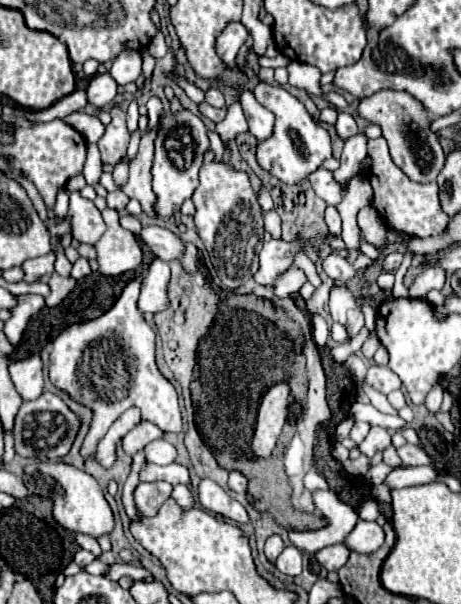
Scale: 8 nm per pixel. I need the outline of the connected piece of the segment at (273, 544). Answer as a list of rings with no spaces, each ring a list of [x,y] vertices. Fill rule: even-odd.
[[[273,534],[273,536],[269,536],[267,542],[265,542],[265,556],[267,556],[271,562],[275,562],[275,558],[281,554],[283,548],[285,548],[285,544],[283,544],[281,536]]]

